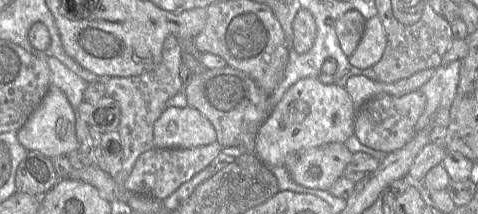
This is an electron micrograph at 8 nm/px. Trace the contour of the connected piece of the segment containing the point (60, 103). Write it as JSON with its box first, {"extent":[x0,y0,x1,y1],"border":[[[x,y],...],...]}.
{"extent":[16,86,79,159],"border":[[[50,86],[41,103],[16,132],[18,141],[26,150],[39,151],[50,159],[55,156],[66,156],[73,151],[78,151],[79,148],[76,118],[77,113],[66,95],[59,88]]]}

